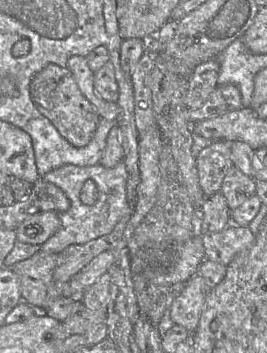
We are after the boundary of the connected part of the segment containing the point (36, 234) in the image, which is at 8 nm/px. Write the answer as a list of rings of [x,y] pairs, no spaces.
[[[43,211],[27,217],[16,229],[17,240],[22,243],[42,245],[61,226],[59,213]]]

